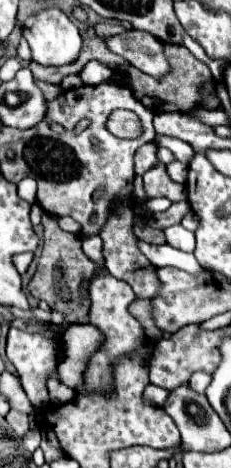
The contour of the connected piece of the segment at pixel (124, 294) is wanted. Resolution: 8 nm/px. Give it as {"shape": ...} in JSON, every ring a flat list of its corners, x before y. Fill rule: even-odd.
{"shape":[[91,236,83,240,83,252,85,256,99,268,91,278,91,308,89,308,89,324,97,326,103,334,103,340,99,344,99,350,91,354,87,368,83,372,83,390,85,392,99,392,99,394,111,394,113,392,113,364,121,360,123,356,131,356,135,350,143,348,147,344,145,330,137,318,129,314,129,304,135,300,135,292,127,282,119,278,111,278,105,260,103,260,103,240,99,236]]}

